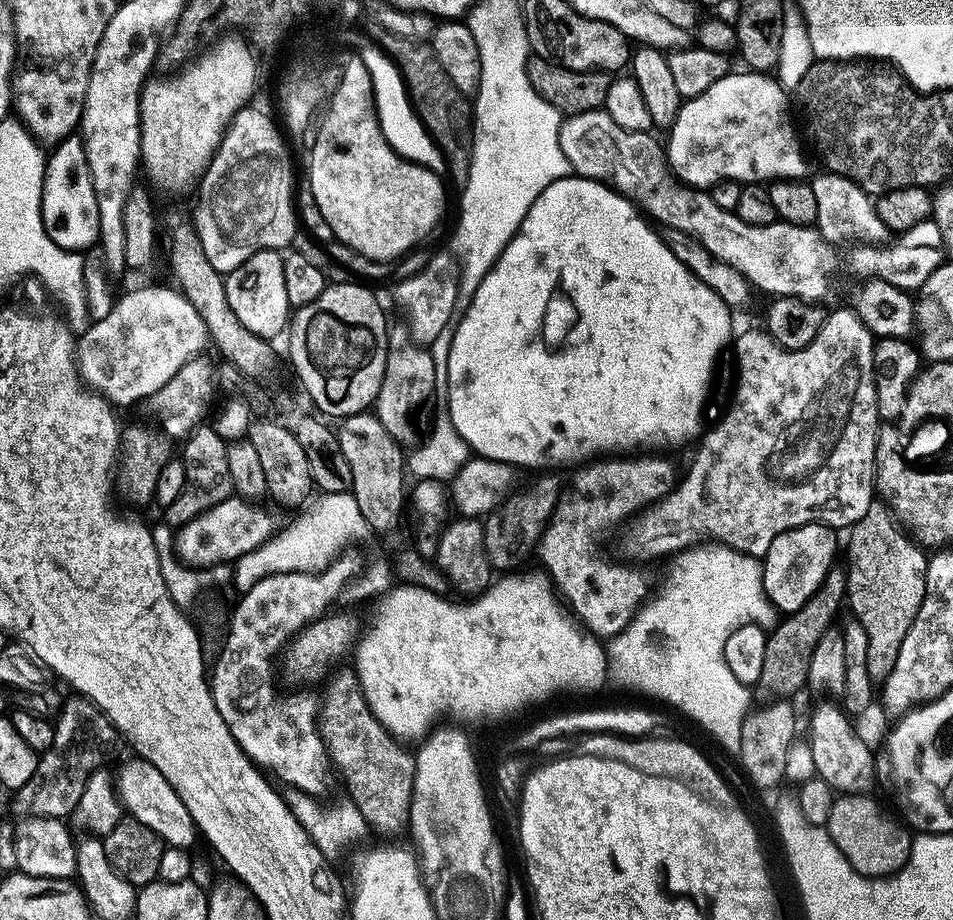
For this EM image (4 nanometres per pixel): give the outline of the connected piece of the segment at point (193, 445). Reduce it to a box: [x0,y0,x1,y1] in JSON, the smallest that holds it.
[163,426,233,526]

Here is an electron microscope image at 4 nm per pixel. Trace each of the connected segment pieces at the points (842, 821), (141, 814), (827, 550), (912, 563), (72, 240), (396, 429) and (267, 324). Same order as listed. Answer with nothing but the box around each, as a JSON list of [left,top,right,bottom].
[[824,793,912,879],[118,759,198,849],[762,524,837,614],[847,502,929,682],[40,135,100,250],[374,323,436,442],[224,251,290,338]]

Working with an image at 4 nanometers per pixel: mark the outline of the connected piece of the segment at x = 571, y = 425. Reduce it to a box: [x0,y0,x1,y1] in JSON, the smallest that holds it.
[448,174,733,470]

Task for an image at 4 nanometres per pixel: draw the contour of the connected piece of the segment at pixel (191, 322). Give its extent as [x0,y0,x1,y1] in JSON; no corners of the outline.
[76,287,210,405]

